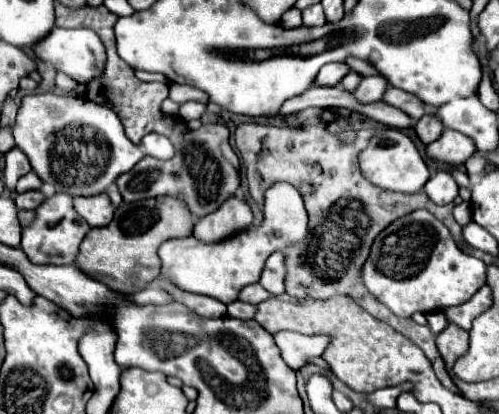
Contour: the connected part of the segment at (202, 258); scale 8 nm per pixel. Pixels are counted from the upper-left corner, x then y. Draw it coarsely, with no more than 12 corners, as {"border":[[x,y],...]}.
{"border":[[275,183],[263,223],[159,247],[161,277],[231,303],[273,251],[307,237],[299,191]]}

